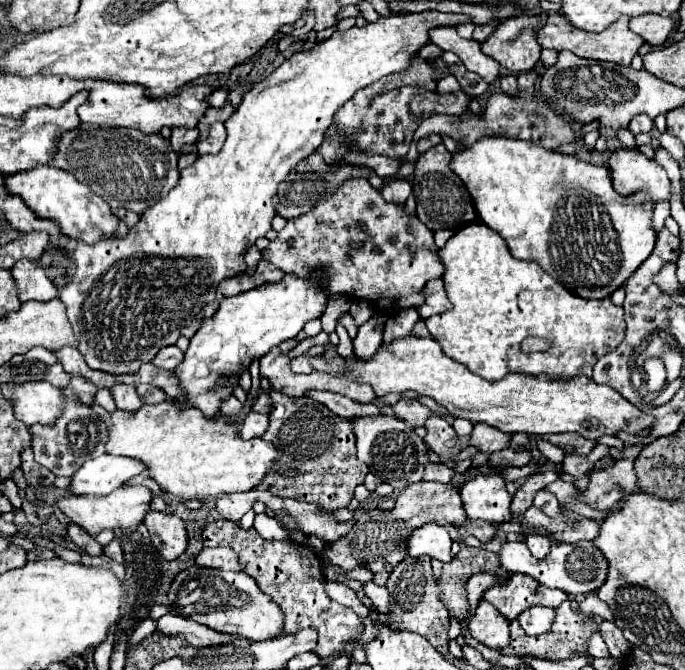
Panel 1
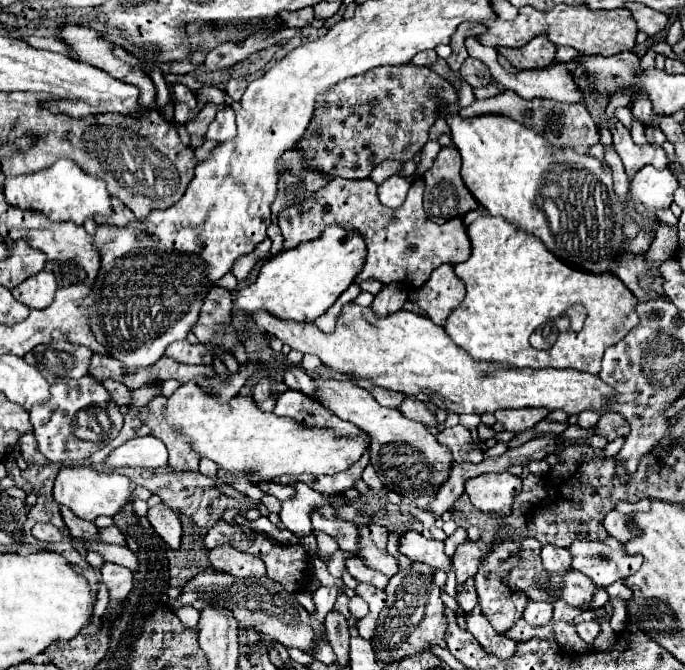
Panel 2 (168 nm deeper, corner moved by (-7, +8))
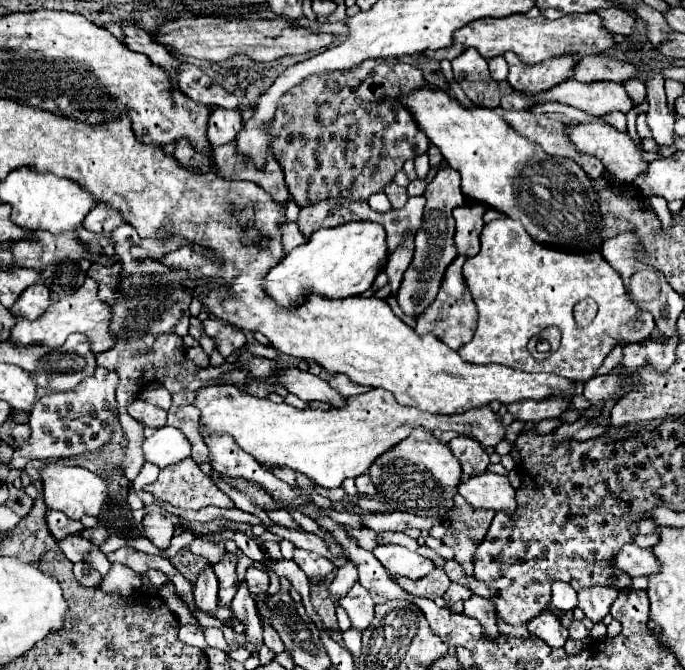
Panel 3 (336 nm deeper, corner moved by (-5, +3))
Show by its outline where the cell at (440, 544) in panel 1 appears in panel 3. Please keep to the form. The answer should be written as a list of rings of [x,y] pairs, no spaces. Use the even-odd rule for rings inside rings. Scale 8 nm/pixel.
[[[378,545],[374,549],[374,557],[392,573],[402,575],[410,579],[426,577],[430,571],[436,569],[432,559],[426,559],[418,555],[416,551],[410,551],[402,545]]]

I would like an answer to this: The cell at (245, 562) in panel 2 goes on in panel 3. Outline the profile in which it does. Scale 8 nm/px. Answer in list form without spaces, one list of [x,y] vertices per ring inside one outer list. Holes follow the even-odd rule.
[[[248,567],[248,569],[246,569],[244,583],[248,583],[248,591],[250,591],[252,595],[260,595],[260,593],[268,591],[270,579],[268,579],[268,573],[266,573],[266,571],[256,569],[256,567]]]

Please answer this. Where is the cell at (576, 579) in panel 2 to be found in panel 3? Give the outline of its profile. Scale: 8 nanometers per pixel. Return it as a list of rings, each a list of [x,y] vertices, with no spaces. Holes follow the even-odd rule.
[[[588,587],[588,589],[580,589],[578,591],[578,607],[584,611],[584,615],[590,621],[600,623],[610,613],[610,605],[614,603],[618,593],[620,591],[616,591],[614,587]]]

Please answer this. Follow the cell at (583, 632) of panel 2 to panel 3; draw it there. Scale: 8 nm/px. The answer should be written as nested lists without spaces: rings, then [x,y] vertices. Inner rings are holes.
[[[572,621],[572,625],[570,625],[570,639],[578,639],[578,641],[586,641],[588,637],[590,637],[590,631],[586,629],[586,625],[584,623],[580,623],[580,621]]]

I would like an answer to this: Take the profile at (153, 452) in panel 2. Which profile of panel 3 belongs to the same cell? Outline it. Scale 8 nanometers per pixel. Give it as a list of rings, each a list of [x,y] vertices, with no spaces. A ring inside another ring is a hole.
[[[162,427],[156,429],[154,435],[144,439],[142,453],[144,453],[144,461],[164,469],[190,455],[190,441],[178,429]]]

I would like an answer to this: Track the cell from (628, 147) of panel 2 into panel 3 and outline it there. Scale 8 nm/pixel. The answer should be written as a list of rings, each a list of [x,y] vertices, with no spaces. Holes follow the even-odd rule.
[[[592,119],[588,123],[574,123],[570,129],[568,129],[568,135],[572,139],[572,143],[576,145],[578,151],[586,151],[586,153],[592,153],[592,155],[598,155],[604,163],[604,167],[608,171],[612,171],[620,181],[624,183],[632,183],[636,175],[640,175],[642,171],[648,169],[648,161],[642,157],[644,151],[642,147],[638,147],[630,135],[624,131],[618,131],[614,129],[612,125],[606,125],[598,119]]]

